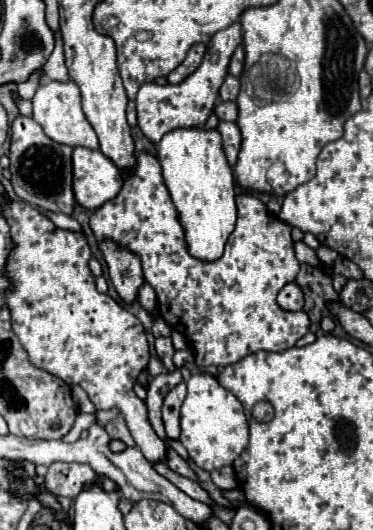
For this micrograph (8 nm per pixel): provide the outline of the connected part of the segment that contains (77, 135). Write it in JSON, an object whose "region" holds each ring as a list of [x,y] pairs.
{"region":[[[46,81],[40,83],[34,99],[34,121],[42,125],[44,133],[54,139],[56,143],[62,145],[70,145],[70,147],[88,147],[88,149],[98,149],[98,137],[92,129],[92,125],[88,123],[84,111],[82,111],[82,103],[80,103],[80,89],[74,81],[68,83],[58,83],[58,81]]]}

